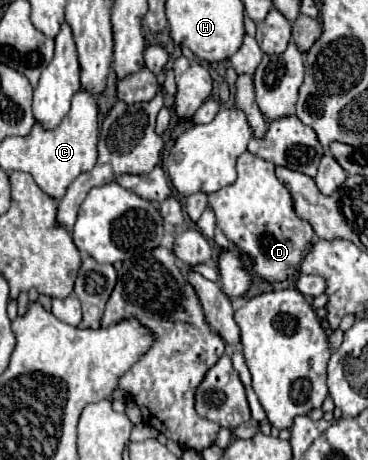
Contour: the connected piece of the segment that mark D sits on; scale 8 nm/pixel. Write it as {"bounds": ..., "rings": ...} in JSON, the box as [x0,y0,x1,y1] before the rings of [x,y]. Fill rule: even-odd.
{"bounds":[208,152,314,282],"rings":[[[244,152],[236,162],[236,182],[208,196],[220,230],[244,254],[254,258],[256,276],[268,282],[278,282],[292,276],[314,236],[312,226],[294,214],[290,192],[280,184],[274,168],[276,166],[272,162]]]}

